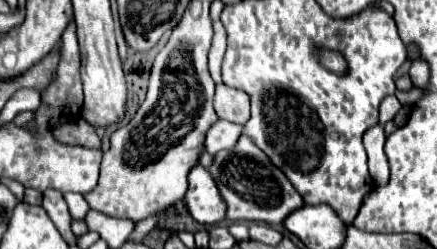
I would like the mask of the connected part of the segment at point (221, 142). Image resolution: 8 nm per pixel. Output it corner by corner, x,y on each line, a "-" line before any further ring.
217,120
213,124
213,128
207,132
205,150
209,154
217,154
219,150
231,150
231,146
235,146
235,142
239,140
241,130
243,130
243,126
239,126
235,122

